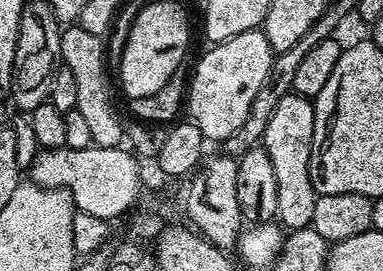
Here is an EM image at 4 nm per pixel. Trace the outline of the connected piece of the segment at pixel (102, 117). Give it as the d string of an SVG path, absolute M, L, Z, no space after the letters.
M67 26L59 33L61 46L59 54L62 63L73 72L77 82L77 102L75 110L86 119L92 134L92 145L97 148L117 148L125 140L125 124L119 121L115 113L115 104L111 101L111 84L107 81L109 65L104 37L89 34L89 30L78 26Z

